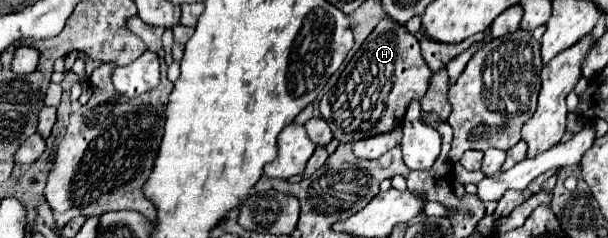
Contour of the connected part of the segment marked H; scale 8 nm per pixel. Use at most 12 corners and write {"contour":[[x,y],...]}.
{"contour":[[383,17],[321,103],[339,143],[391,131],[429,87]]}

